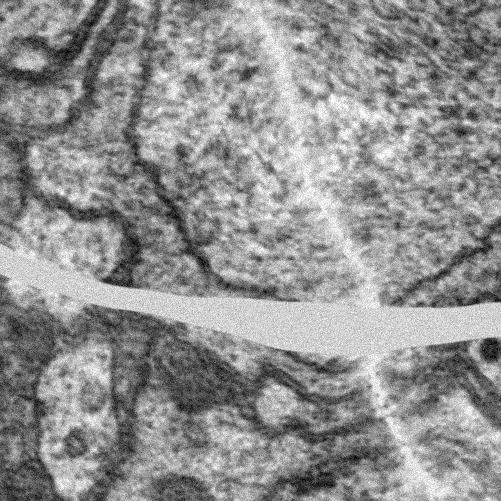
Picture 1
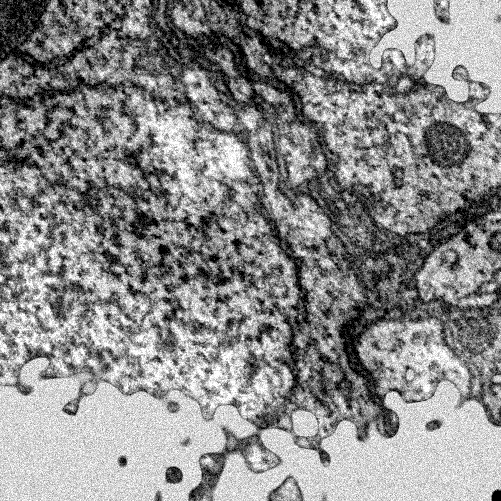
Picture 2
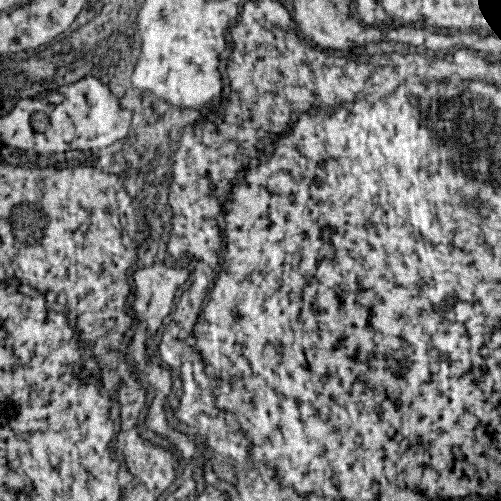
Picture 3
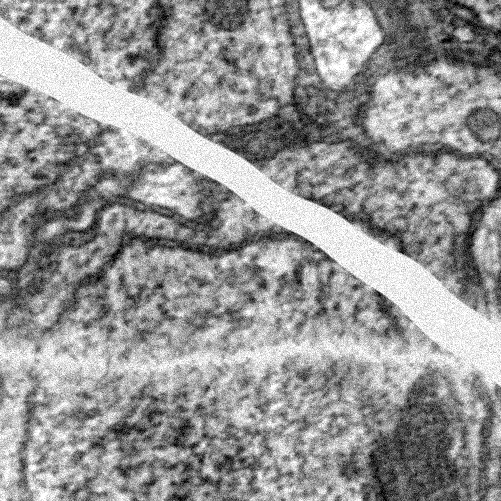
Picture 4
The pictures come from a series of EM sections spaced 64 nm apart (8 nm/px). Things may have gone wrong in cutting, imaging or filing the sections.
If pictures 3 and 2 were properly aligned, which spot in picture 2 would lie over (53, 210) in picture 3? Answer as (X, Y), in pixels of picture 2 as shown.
(437, 172)

